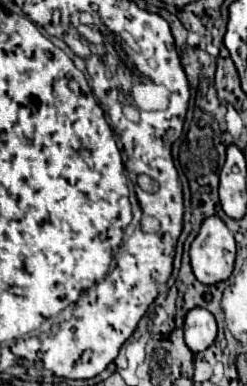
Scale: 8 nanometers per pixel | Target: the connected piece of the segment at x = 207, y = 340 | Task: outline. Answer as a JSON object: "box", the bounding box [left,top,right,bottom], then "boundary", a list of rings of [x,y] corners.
{"box":[184,308,216,352],"boundary":[[[192,308],[184,320],[184,340],[192,352],[206,350],[216,338],[216,320],[208,310]]]}

